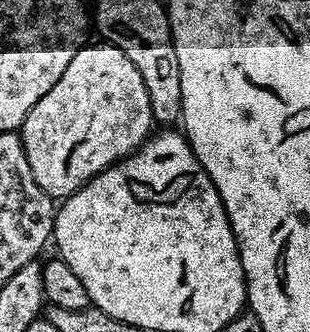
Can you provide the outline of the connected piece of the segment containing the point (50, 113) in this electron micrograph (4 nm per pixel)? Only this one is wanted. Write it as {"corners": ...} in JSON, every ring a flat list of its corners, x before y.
{"corners":[[106,42,91,43,84,43,77,54,73,54,73,62,69,62,69,66,65,66,65,74,57,78,57,86,53,86,53,90,49,90,33,110,29,110,22,128,18,129,25,146,25,158,29,158,29,170,33,170,37,186,53,198,72,196,109,165,134,154,153,132,149,90,145,90,145,82,141,82,137,66,133,66,117,46]]}

